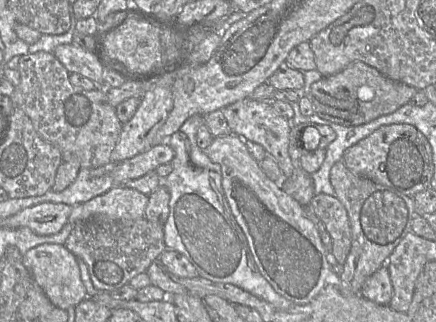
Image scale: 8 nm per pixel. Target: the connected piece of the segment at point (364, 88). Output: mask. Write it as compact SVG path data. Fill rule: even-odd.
M355 61L340 72L323 76L314 82L307 97L314 114L341 126L353 127L395 112L411 102L417 91L410 85L383 76L378 70L361 61Z

